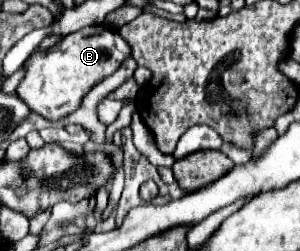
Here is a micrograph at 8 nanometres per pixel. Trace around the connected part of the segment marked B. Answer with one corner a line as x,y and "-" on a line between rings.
88,26
78,32
68,34
58,46
48,52
36,54
26,70
26,76
18,84
16,92
22,100
46,120
60,120
80,108
84,96
106,76
114,74
120,64
132,56
130,44
114,30
98,26

